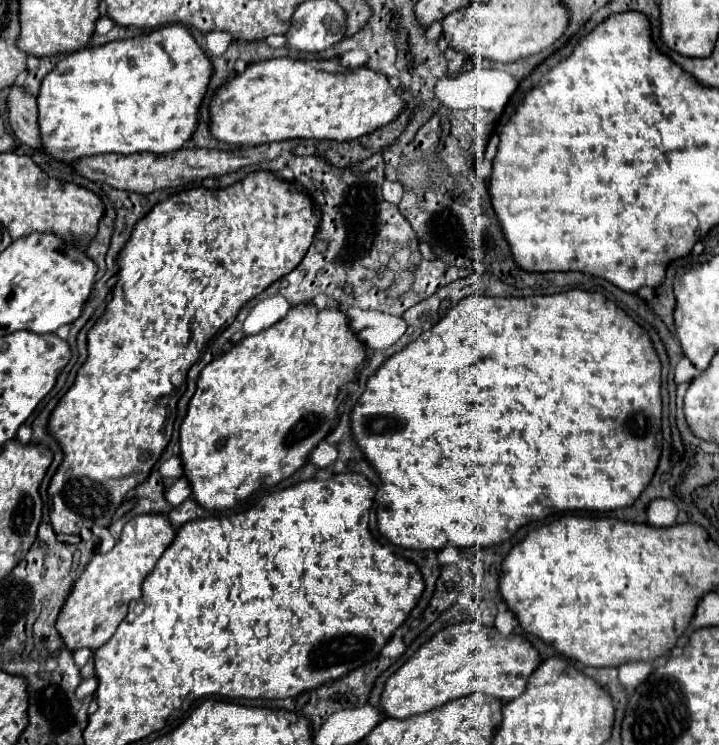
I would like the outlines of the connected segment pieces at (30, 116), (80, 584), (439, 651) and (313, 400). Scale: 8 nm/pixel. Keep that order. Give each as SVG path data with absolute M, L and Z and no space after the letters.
M13 84L7 90L7 120L13 134L27 146L39 148L39 132L35 120L35 96L23 86Z
M133 516L125 524L115 548L107 554L95 554L91 558L83 574L73 582L73 588L69 590L55 622L55 630L61 636L67 650L97 650L115 634L115 628L127 614L127 604L131 600L139 600L143 578L147 576L147 572L151 572L151 568L155 566L155 562L173 538L175 532L171 524L167 524L167 516Z
M467 620L461 624L445 626L437 634L433 634L425 644L421 644L421 648L397 672L393 672L389 676L389 680L385 682L385 688L381 692L379 704L381 704L381 710L385 712L385 716L403 720L403 718L409 718L415 714L435 710L455 698L461 698L461 696L467 696L473 692L489 694L493 698L507 702L507 700L513 700L523 694L523 688L527 686L527 678L539 666L539 662L541 660L539 660L537 650L523 636L519 636L519 634L503 636L495 628L479 626L477 622Z
M299 304L299 306L293 306L289 310L289 314L283 320L279 320L277 324L273 324L271 328L267 328L267 330L255 334L255 336L247 336L247 338L239 340L237 344L231 346L229 352L225 352L223 356L209 362L199 374L197 390L195 390L193 398L189 400L187 414L185 414L185 420L181 424L181 430L179 430L179 458L181 458L181 464L183 464L183 474L185 474L191 490L193 490L193 500L205 510L229 510L237 502L241 502L241 500L249 498L251 494L255 494L257 490L275 486L281 480L289 478L295 470L299 470L305 464L311 450L317 446L317 442L321 442L331 432L331 424L337 416L337 406L343 400L341 394L345 392L345 384L355 380L353 372L363 362L365 354L367 354L367 350L359 344L357 336L351 332L351 328L347 324L345 314L339 308L317 310L313 304Z

